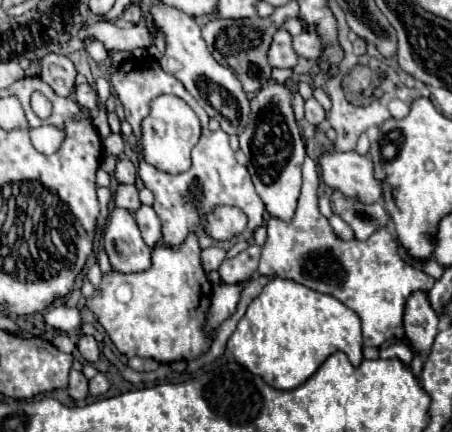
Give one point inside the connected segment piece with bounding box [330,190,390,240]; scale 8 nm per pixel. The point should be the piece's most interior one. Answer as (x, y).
(364, 219)

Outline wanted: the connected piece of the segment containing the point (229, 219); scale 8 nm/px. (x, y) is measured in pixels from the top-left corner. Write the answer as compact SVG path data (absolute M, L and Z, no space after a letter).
M218 206L212 214L208 214L206 230L218 241L232 240L246 228L246 216L242 210L232 206Z

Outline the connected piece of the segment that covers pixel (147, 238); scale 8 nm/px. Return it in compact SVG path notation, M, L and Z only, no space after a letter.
M140 206L140 208L134 212L134 216L136 216L138 228L140 228L140 232L142 232L142 240L144 240L150 248L154 248L154 246L160 242L160 238L162 238L162 234L160 234L160 220L158 220L156 212L154 212L150 206Z

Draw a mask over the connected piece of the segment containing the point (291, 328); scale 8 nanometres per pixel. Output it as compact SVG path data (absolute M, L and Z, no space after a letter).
M274 278L248 306L228 340L228 350L240 366L264 378L272 388L294 390L338 350L346 352L354 366L362 362L360 318L334 296L304 288L294 280Z

